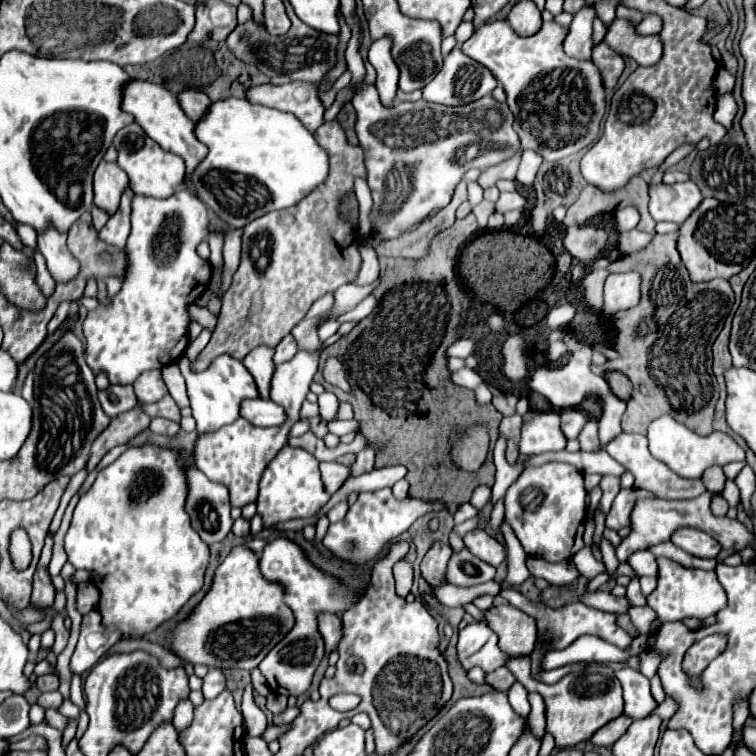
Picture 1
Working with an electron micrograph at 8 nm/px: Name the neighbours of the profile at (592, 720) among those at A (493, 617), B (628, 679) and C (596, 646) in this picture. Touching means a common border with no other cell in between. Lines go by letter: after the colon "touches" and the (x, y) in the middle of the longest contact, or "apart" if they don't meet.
A: touches (520, 656)
B: touches (621, 688)
C: touches (601, 662)

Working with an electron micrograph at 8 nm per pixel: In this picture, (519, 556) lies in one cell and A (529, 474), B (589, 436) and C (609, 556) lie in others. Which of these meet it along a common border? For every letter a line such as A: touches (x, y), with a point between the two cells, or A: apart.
A: touches (516, 536)
B: apart
C: apart

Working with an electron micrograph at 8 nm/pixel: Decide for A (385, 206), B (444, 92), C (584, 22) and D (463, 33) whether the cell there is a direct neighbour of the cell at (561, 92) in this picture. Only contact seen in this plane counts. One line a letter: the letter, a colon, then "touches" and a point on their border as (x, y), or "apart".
A: touches (513, 127)
B: touches (481, 64)
C: touches (571, 53)
D: touches (469, 38)

